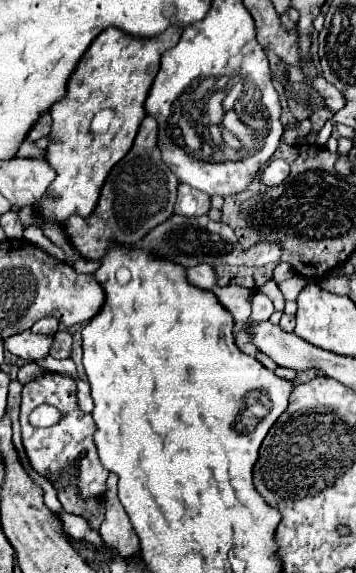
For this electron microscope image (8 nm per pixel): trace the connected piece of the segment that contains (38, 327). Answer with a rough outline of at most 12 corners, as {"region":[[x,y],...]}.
{"region":[[41,318],[31,326],[37,334],[55,334],[59,322],[55,318]]}

